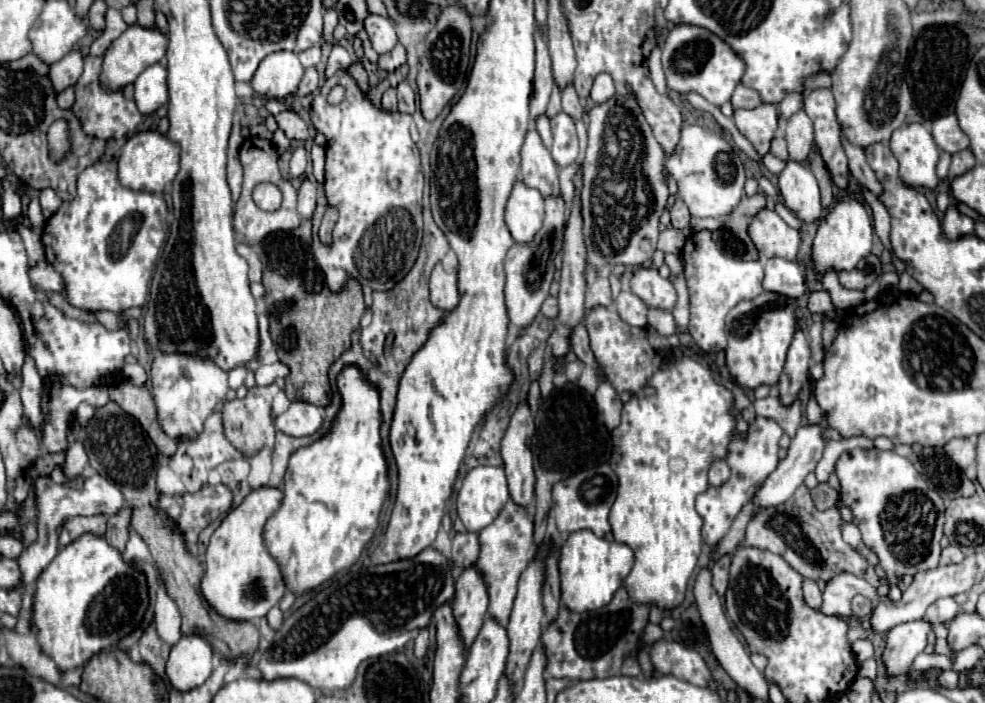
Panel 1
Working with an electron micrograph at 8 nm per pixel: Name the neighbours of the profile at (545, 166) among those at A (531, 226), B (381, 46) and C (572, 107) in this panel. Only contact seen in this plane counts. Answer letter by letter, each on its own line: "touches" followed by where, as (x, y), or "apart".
A: touches (531, 187)
B: apart
C: apart

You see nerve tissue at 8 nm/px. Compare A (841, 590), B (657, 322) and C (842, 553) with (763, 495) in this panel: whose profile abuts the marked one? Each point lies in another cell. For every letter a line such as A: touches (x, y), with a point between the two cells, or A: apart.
A: apart
B: apart
C: touches (783, 502)

